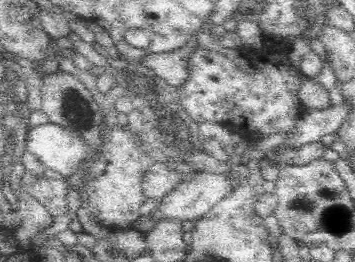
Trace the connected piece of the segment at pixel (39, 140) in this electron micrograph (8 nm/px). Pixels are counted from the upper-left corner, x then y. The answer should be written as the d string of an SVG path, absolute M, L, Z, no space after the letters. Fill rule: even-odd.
M54 123L30 128L26 150L36 154L48 168L70 176L90 154L95 143L84 140L78 132Z

